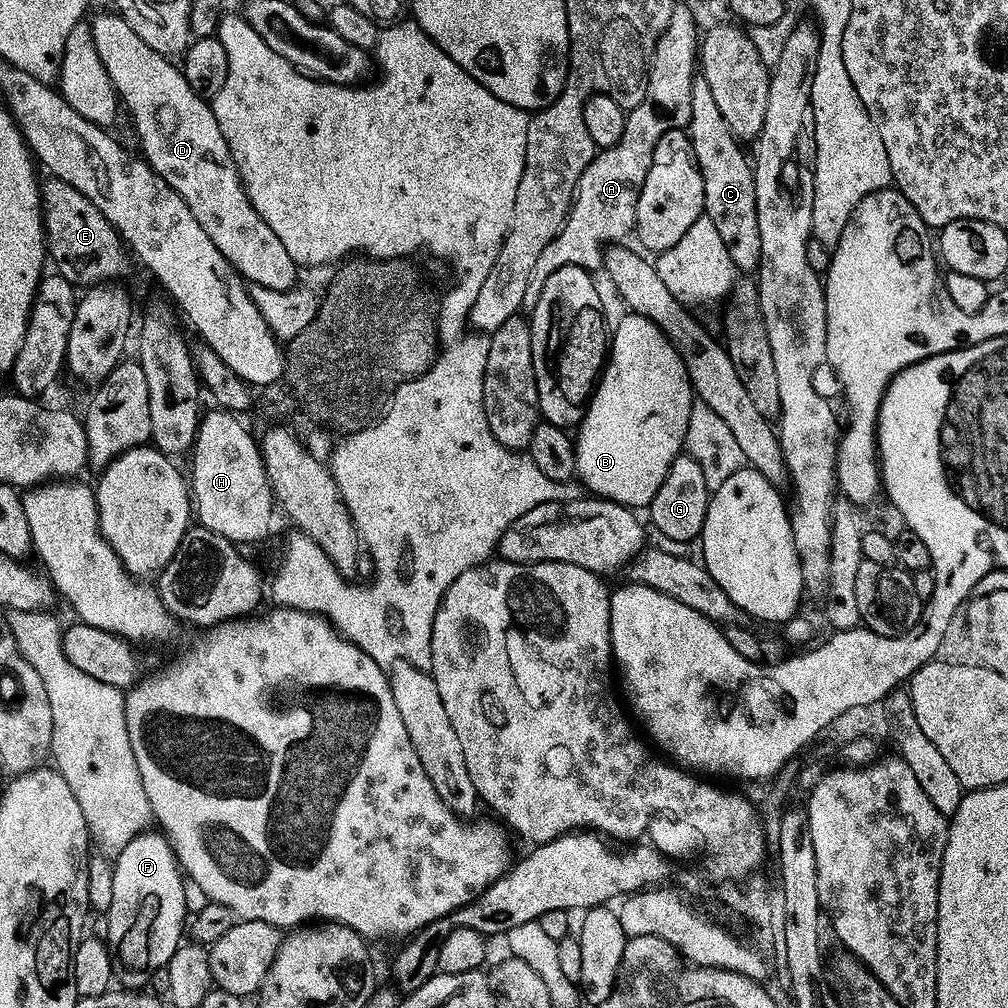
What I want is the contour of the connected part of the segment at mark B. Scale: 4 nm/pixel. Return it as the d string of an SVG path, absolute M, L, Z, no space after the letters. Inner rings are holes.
M624 314L616 324L616 333L613 336L611 333L610 351L602 375L574 436L579 483L585 489L588 487L592 491L589 493L597 497L625 504L633 510L643 509L654 498L658 486L662 486L662 478L666 478L676 457L681 455L693 403L692 384L688 380L686 366L680 361L678 350L674 350L662 330L654 326L650 318Z

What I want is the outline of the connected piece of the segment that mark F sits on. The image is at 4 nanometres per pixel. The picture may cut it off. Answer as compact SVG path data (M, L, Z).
M146 830L135 836L122 849L113 863L112 904L106 913L109 945L114 946L117 961L122 964L121 985L129 990L143 989L152 973L165 969L182 943L184 918L188 916L185 902L185 877L176 860L176 853L167 837L159 831Z

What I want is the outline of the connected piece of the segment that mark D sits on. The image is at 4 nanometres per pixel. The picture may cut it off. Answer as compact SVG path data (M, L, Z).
M104 12L90 20L92 37L94 44L98 46L102 66L106 66L106 74L110 74L110 82L119 103L123 107L125 104L132 115L132 124L136 127L137 138L140 139L139 151L143 159L183 198L186 206L190 206L194 218L198 218L210 242L218 246L220 253L232 263L232 267L249 285L274 291L290 291L297 287L298 265L290 258L290 254L286 254L286 246L282 246L278 234L274 234L274 230L270 230L258 210L254 210L230 154L230 146L226 138L222 138L222 130L218 126L218 118L214 118L211 103L190 90L190 82L186 82L183 71L177 65L175 68L172 65L175 63L169 57L158 54L158 50L150 50L150 46L146 46L146 42L142 42L142 38L138 38L138 34L130 30L123 16L112 12Z

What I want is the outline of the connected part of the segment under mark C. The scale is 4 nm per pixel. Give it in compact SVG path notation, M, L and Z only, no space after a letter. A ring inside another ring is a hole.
M699 74L692 77L690 86L690 122L687 134L692 142L692 157L702 174L704 215L714 222L718 235L730 254L732 267L740 274L752 274L760 266L761 242L758 239L758 210L754 202L754 178L749 157L744 157L741 141L732 135L722 110L714 102L706 78Z

